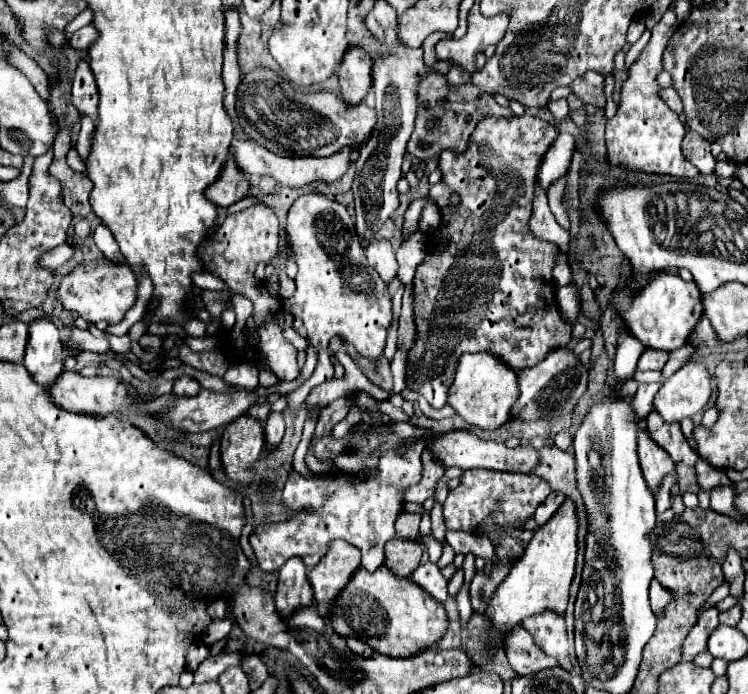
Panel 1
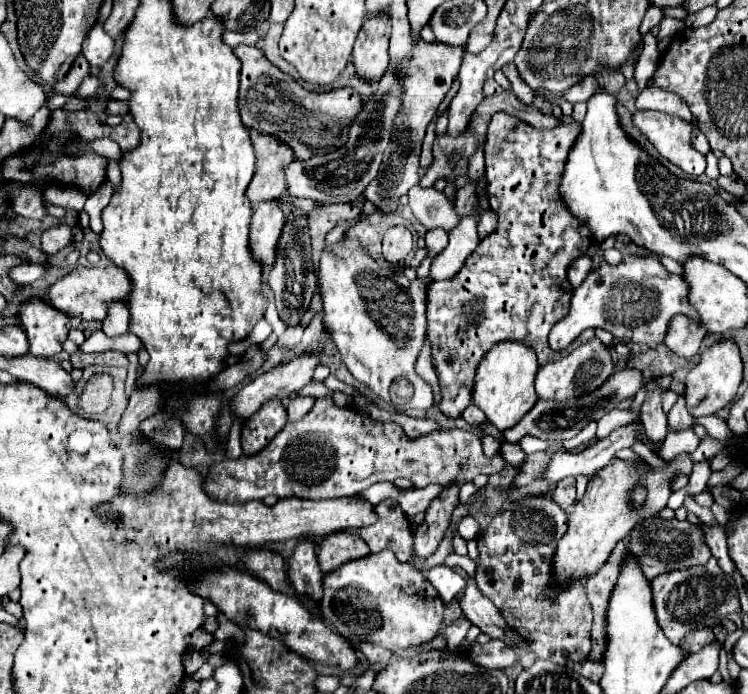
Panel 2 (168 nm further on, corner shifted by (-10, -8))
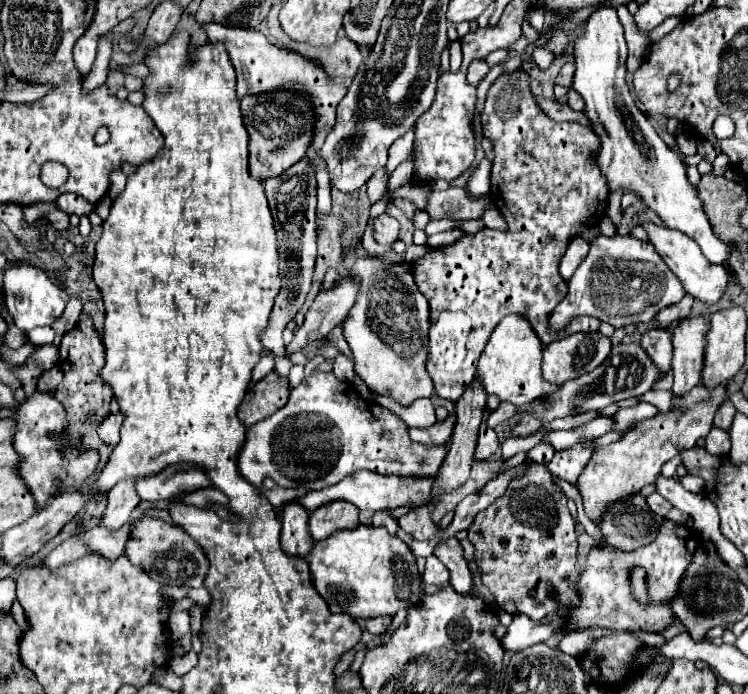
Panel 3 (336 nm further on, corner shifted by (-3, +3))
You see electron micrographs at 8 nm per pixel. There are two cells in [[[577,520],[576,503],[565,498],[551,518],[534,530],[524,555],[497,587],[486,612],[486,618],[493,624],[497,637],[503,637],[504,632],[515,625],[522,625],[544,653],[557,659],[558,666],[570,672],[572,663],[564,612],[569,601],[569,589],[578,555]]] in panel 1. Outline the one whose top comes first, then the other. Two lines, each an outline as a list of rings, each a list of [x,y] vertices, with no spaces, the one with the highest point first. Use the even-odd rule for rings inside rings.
[[[565,498],[564,503],[558,507],[551,518],[534,530],[524,555],[497,587],[496,594],[493,594],[492,602],[486,612],[486,618],[493,624],[497,637],[503,637],[505,631],[520,625],[521,620],[546,609],[564,614],[578,555],[579,523],[577,520],[576,503]]]
[[[546,609],[521,620],[520,625],[529,632],[530,638],[544,653],[557,659],[558,666],[572,672],[565,614]]]

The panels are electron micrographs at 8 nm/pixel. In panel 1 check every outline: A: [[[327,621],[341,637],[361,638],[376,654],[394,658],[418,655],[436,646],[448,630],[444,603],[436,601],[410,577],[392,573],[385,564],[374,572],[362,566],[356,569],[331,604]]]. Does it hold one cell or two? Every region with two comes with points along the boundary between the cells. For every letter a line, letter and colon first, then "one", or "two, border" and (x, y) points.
A: one

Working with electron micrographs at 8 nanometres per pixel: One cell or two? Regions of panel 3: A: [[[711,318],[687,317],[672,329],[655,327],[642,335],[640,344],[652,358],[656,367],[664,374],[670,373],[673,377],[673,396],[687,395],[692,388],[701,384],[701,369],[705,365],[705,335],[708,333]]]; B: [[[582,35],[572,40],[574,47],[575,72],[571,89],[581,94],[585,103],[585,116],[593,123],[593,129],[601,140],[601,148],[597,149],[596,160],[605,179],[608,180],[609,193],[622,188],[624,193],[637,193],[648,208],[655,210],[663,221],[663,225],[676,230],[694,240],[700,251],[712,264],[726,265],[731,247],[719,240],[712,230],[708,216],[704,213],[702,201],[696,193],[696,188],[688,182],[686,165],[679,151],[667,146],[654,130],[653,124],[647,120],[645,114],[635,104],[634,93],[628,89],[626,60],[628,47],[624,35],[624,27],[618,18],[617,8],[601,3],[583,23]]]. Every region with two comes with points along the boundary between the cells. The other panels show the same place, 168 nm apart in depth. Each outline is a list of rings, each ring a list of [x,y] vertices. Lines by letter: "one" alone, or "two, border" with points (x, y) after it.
A: two, border (672, 329), (672, 351), (670, 372)
B: one

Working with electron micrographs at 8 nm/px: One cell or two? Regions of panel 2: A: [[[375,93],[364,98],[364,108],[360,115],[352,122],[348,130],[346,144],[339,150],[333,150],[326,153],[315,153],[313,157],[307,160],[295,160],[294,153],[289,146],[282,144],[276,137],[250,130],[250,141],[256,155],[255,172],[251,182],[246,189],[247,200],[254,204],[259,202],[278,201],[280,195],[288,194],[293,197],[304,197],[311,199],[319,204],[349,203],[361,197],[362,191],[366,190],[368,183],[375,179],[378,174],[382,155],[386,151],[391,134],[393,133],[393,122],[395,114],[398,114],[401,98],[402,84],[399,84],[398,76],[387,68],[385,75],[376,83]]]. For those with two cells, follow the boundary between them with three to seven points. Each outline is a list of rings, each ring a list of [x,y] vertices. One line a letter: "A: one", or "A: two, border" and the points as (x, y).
A: two, border (294, 159), (283, 170), (285, 190), (287, 192)

